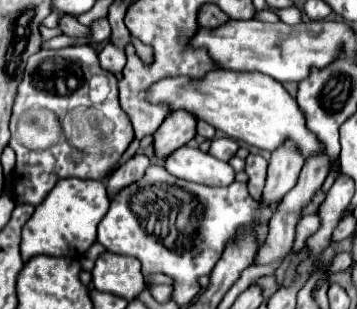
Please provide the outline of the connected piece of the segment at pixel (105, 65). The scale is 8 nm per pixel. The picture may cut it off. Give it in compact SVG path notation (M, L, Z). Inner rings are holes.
M106 43L106 47L98 53L98 59L100 59L100 67L114 73L114 75L120 75L124 65L126 65L126 55L124 55L124 49L120 47L114 47L110 43Z

